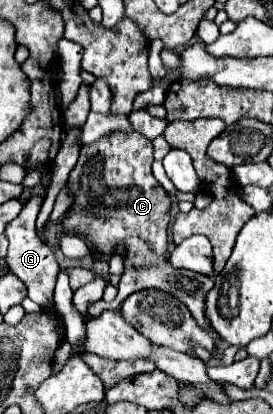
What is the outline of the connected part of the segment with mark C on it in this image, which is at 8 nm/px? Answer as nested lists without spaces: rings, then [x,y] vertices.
[[[112,131],[94,143],[80,147],[78,163],[70,171],[68,179],[76,199],[70,207],[72,215],[68,215],[68,223],[62,225],[72,233],[86,235],[106,257],[118,243],[128,247],[126,267],[120,277],[116,299],[112,303],[102,299],[97,301],[88,308],[87,314],[98,317],[105,310],[116,311],[128,295],[152,287],[176,295],[176,299],[186,303],[200,327],[208,329],[208,323],[204,323],[204,295],[214,287],[214,279],[194,271],[172,271],[172,267],[168,267],[168,211],[172,201],[164,187],[154,179],[150,169],[152,161],[152,141],[136,131]]]

